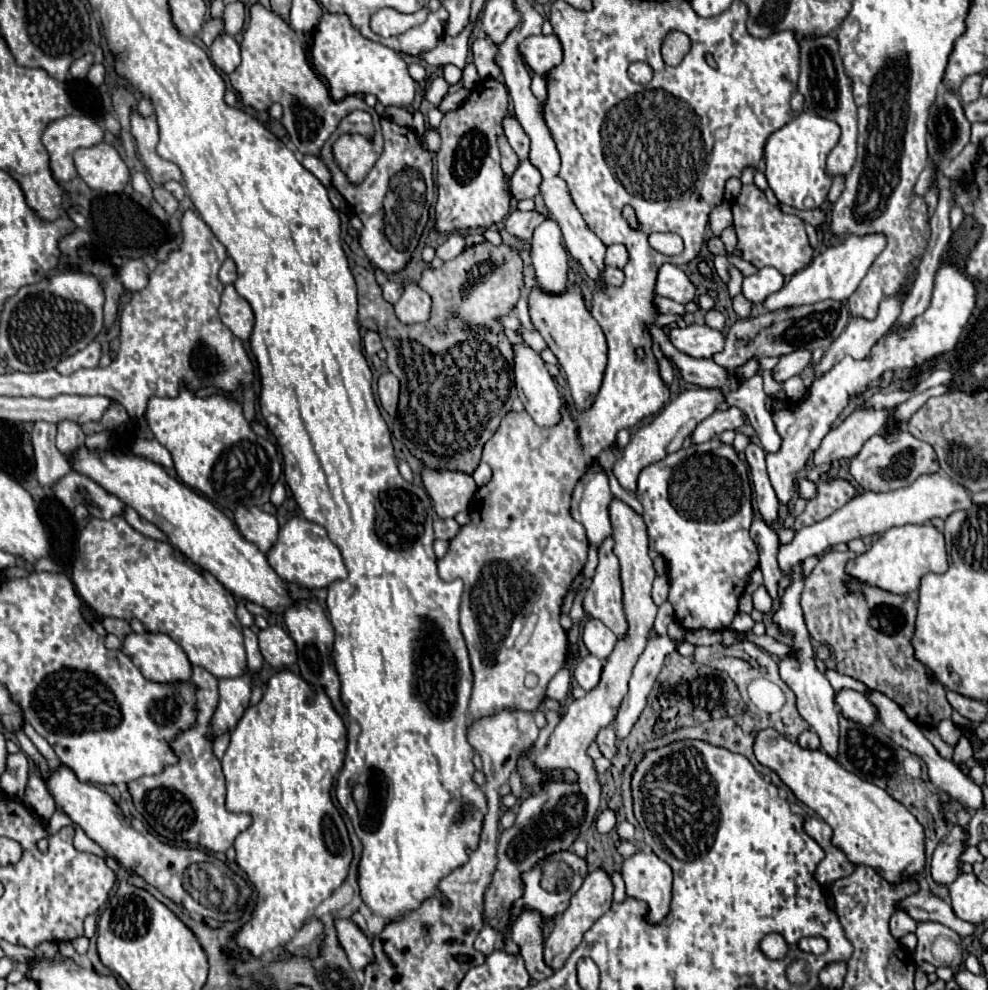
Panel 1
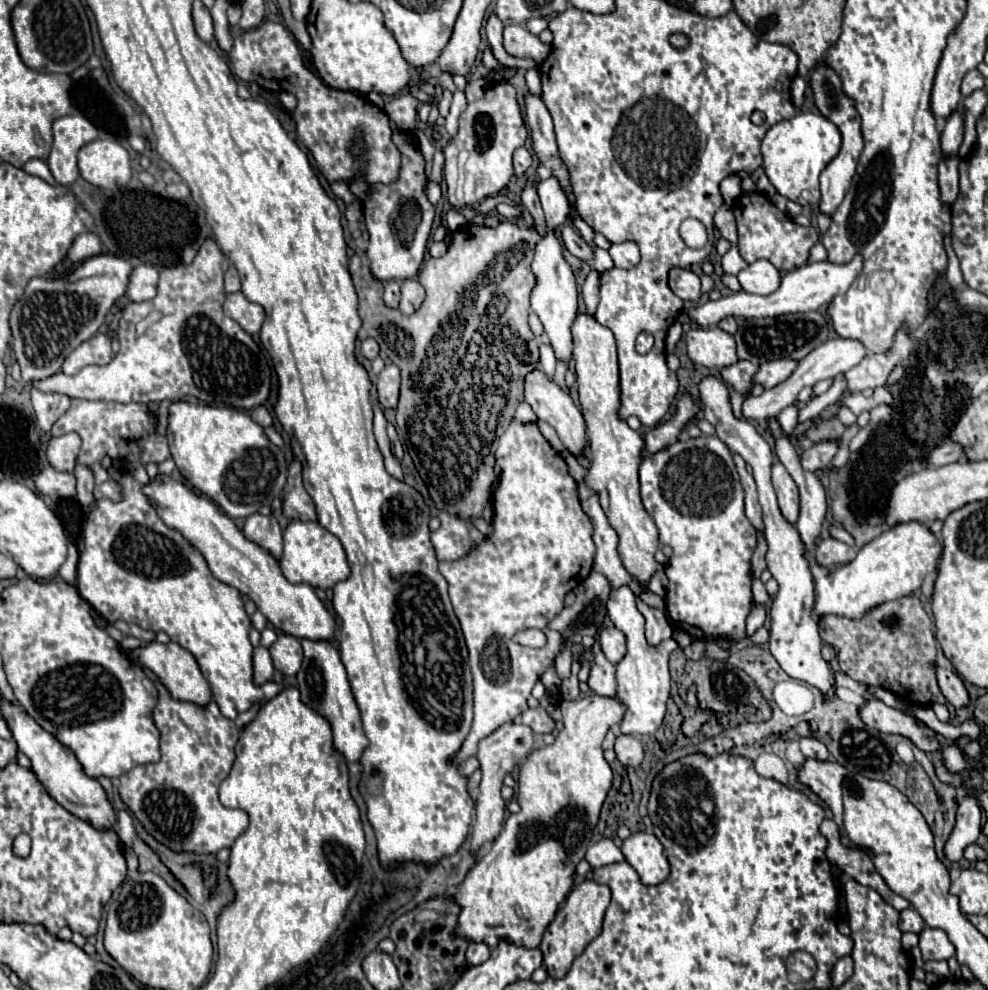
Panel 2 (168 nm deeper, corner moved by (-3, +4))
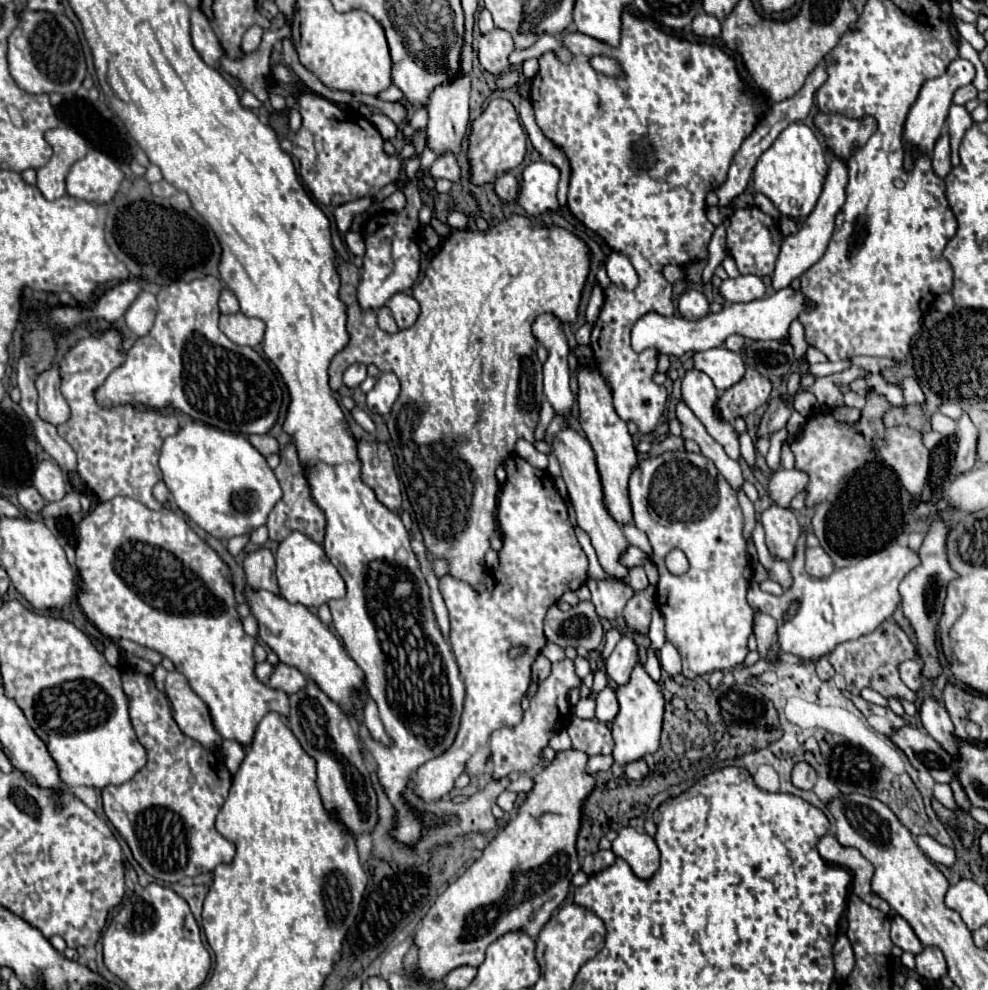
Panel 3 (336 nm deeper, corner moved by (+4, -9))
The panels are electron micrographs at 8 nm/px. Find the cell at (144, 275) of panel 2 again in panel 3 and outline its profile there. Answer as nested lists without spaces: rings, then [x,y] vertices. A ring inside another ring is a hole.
[[[141,291],[135,299],[135,303],[131,303],[131,307],[125,313],[125,321],[127,327],[135,333],[135,335],[147,335],[149,329],[153,327],[155,321],[155,313],[157,313],[157,299],[153,293],[149,291]]]

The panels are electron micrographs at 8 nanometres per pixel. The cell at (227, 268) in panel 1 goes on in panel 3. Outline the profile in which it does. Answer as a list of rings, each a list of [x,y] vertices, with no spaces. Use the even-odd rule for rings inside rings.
[[[223,289],[223,291],[221,291],[219,309],[221,309],[221,313],[227,313],[227,315],[239,311],[239,301],[237,301],[237,297],[235,297],[229,289]]]

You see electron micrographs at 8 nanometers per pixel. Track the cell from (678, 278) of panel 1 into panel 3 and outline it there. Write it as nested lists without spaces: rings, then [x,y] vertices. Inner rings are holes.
[[[691,289],[679,297],[679,313],[685,319],[699,319],[699,317],[709,313],[709,303],[707,303],[703,293]]]

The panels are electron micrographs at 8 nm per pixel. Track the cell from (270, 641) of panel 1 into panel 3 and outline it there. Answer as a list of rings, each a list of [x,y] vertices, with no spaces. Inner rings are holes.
[[[281,661],[273,665],[273,675],[271,675],[271,681],[269,681],[269,685],[273,689],[281,689],[287,695],[291,695],[291,693],[303,689],[305,683],[307,683],[307,679],[305,679],[305,675],[297,667],[285,665]]]

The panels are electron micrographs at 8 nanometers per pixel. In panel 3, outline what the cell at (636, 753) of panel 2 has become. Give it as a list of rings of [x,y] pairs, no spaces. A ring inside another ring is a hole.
[[[637,759],[635,763],[627,763],[627,767],[623,767],[625,769],[625,777],[627,779],[643,779],[647,773],[649,773],[649,769],[647,769],[647,763],[643,761],[643,759]]]

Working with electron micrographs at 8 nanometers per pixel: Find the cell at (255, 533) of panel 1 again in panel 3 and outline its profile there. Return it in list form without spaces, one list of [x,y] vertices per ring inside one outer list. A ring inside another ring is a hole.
[[[259,547],[245,555],[243,561],[247,583],[255,589],[267,589],[271,593],[279,593],[275,579],[275,557],[267,547]]]

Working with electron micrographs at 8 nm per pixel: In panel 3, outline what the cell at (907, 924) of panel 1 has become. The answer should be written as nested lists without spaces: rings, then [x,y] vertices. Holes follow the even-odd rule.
[[[895,915],[891,919],[891,941],[901,947],[903,951],[909,951],[913,955],[921,953],[923,951],[923,945],[921,941],[917,939],[915,931],[911,929],[911,925],[901,917],[901,915]]]

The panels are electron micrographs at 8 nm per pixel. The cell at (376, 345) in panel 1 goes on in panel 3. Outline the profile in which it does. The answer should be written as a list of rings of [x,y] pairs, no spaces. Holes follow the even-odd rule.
[[[355,363],[355,365],[351,365],[347,371],[345,371],[345,375],[343,375],[343,383],[347,385],[347,387],[357,387],[357,385],[361,385],[361,381],[367,377],[367,365],[365,363]]]

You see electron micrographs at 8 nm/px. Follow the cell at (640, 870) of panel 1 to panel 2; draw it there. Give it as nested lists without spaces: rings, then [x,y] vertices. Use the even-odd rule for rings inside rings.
[[[634,832],[622,844],[626,862],[640,874],[640,880],[648,886],[660,884],[670,874],[670,864],[662,852],[660,840],[650,832]]]

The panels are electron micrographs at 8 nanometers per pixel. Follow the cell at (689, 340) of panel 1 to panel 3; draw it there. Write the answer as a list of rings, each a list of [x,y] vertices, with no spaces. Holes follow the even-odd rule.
[[[725,347],[697,351],[693,355],[693,365],[697,371],[703,371],[705,375],[711,377],[711,381],[719,393],[723,393],[725,389],[735,385],[745,373],[741,353],[733,353]]]

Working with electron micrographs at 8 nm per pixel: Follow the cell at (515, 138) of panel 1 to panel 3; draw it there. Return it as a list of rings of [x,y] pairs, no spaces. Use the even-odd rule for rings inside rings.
[[[505,173],[505,175],[497,177],[497,181],[495,181],[493,187],[495,187],[497,197],[503,199],[503,201],[507,201],[507,203],[511,203],[517,199],[519,193],[519,181],[517,181],[515,175]]]

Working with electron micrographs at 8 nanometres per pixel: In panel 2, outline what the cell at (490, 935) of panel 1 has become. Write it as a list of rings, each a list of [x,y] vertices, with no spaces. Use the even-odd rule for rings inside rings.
[[[470,942],[468,950],[466,950],[466,962],[468,962],[468,966],[478,966],[478,964],[486,962],[486,958],[490,958],[490,948],[486,944]]]

